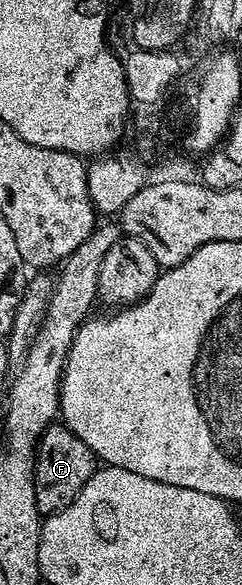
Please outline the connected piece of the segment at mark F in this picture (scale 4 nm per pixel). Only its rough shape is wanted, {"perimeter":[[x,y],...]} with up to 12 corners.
{"perimeter":[[63,422],[44,430],[34,493],[41,516],[64,510],[98,469]]}

